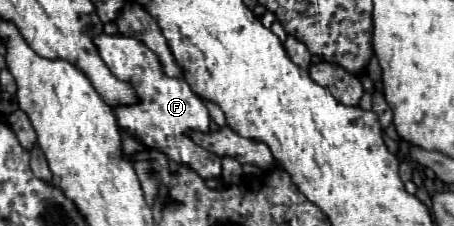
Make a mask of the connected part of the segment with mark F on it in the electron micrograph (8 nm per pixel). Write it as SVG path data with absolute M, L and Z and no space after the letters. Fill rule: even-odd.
M101 34L95 38L95 44L99 48L99 54L103 62L109 66L109 70L125 82L131 82L137 96L139 104L133 106L119 106L115 108L117 124L137 136L147 148L163 152L169 160L177 164L185 164L187 168L195 170L201 178L219 178L221 176L221 158L201 146L197 146L189 138L189 130L202 133L210 131L211 118L207 106L203 100L191 90L185 78L169 78L165 72L161 72L161 62L155 52L151 52L143 42L129 38L129 36L107 36Z

